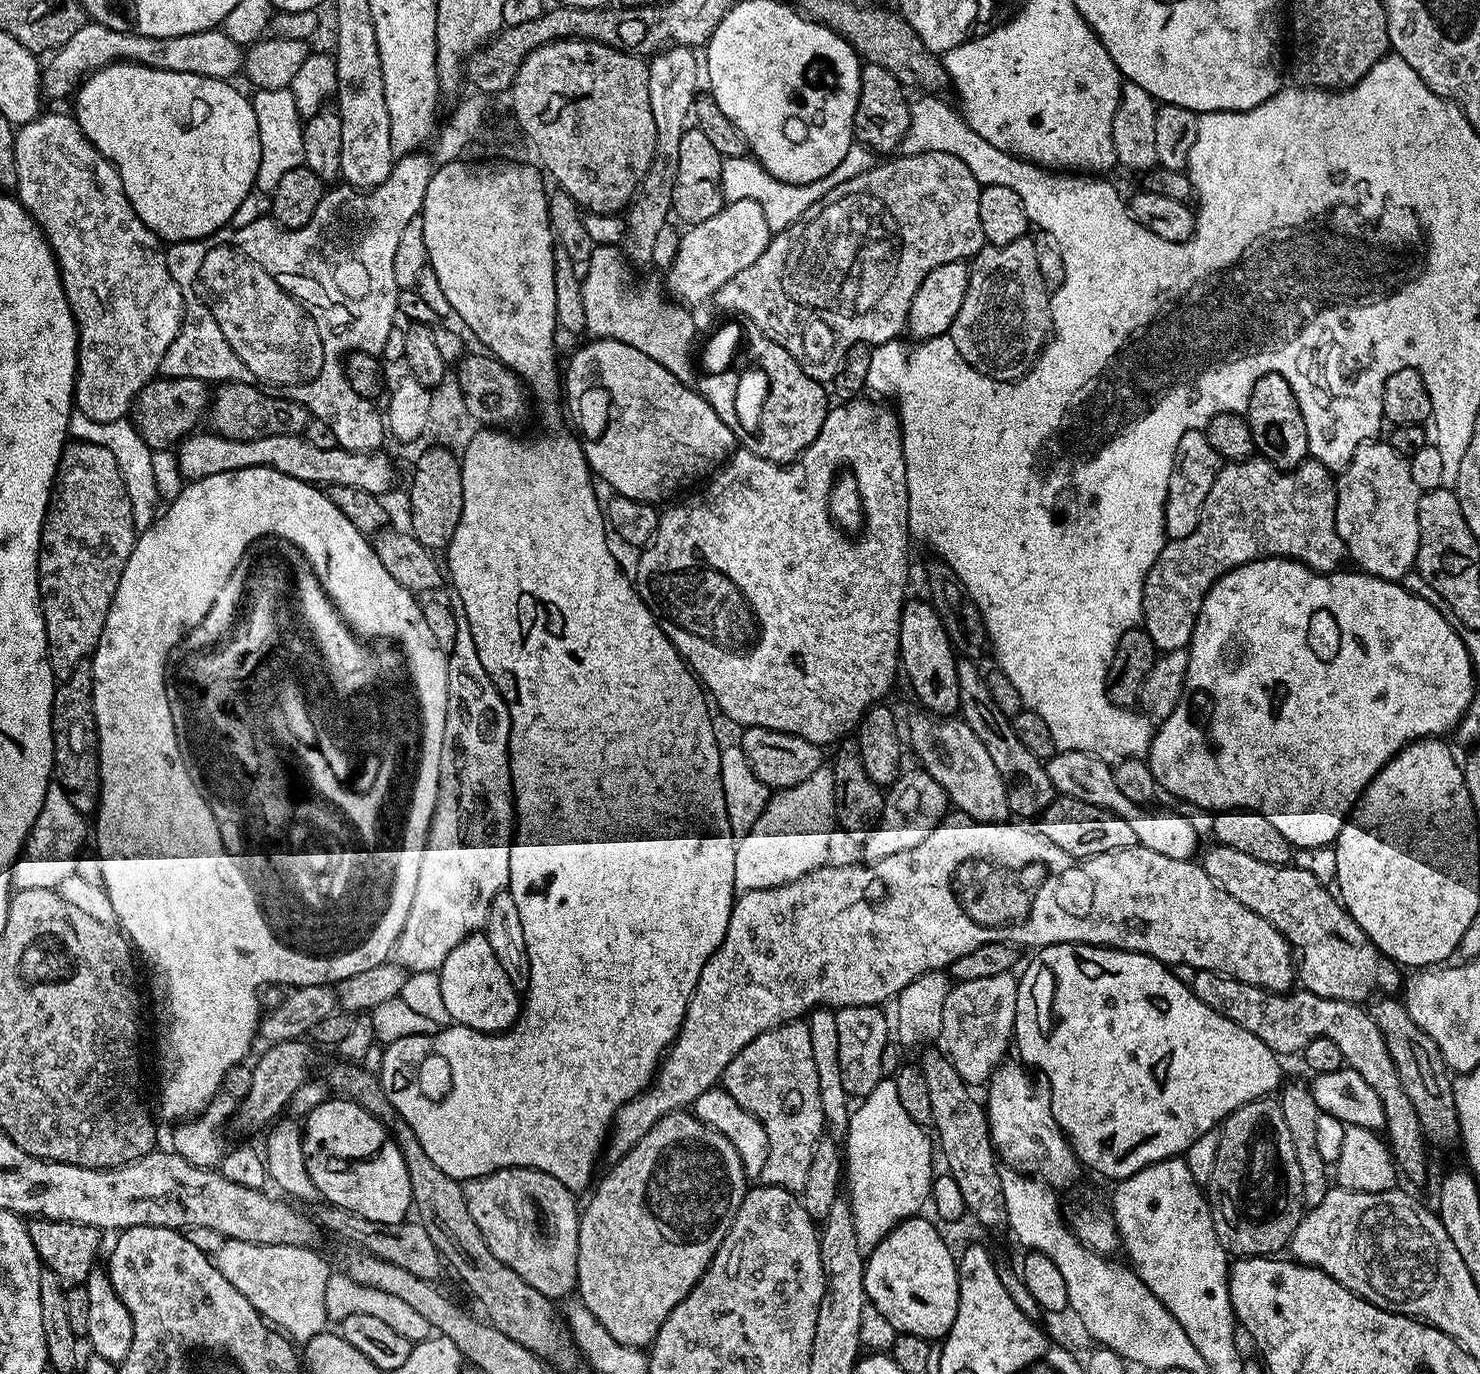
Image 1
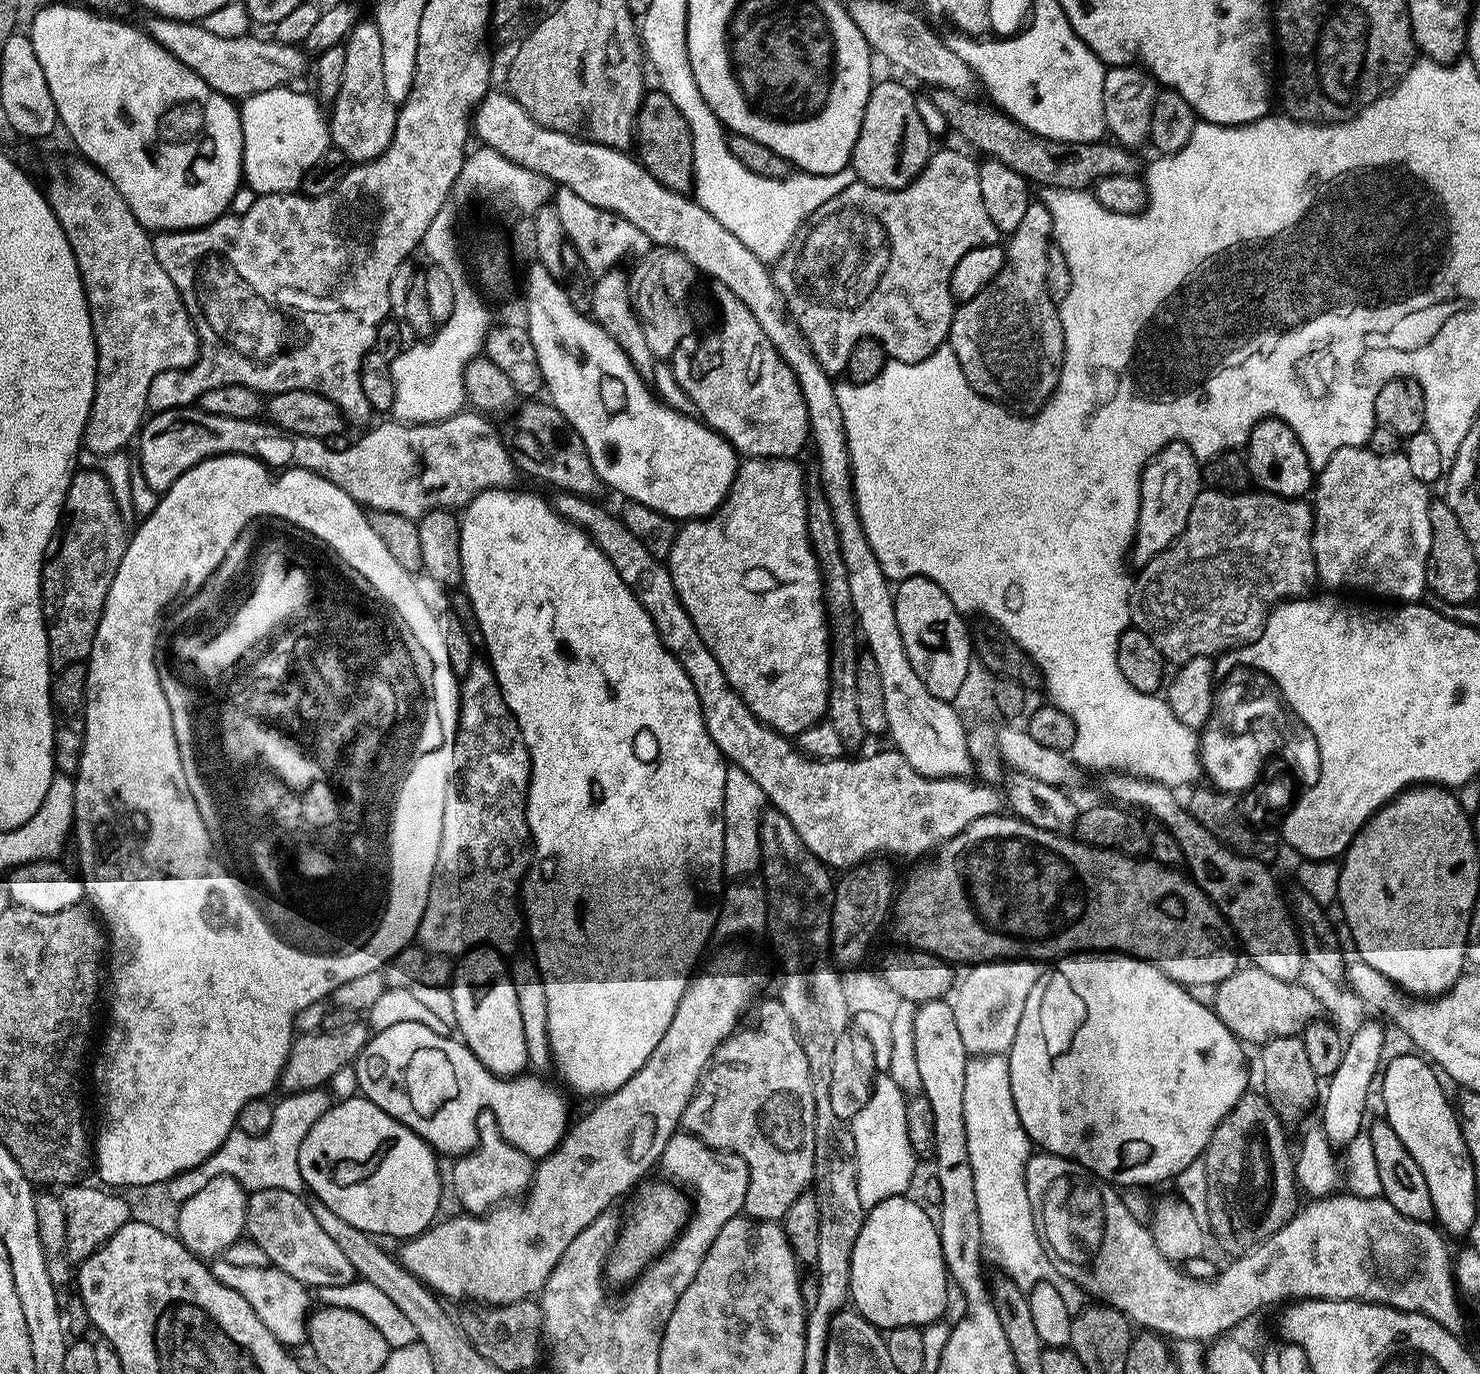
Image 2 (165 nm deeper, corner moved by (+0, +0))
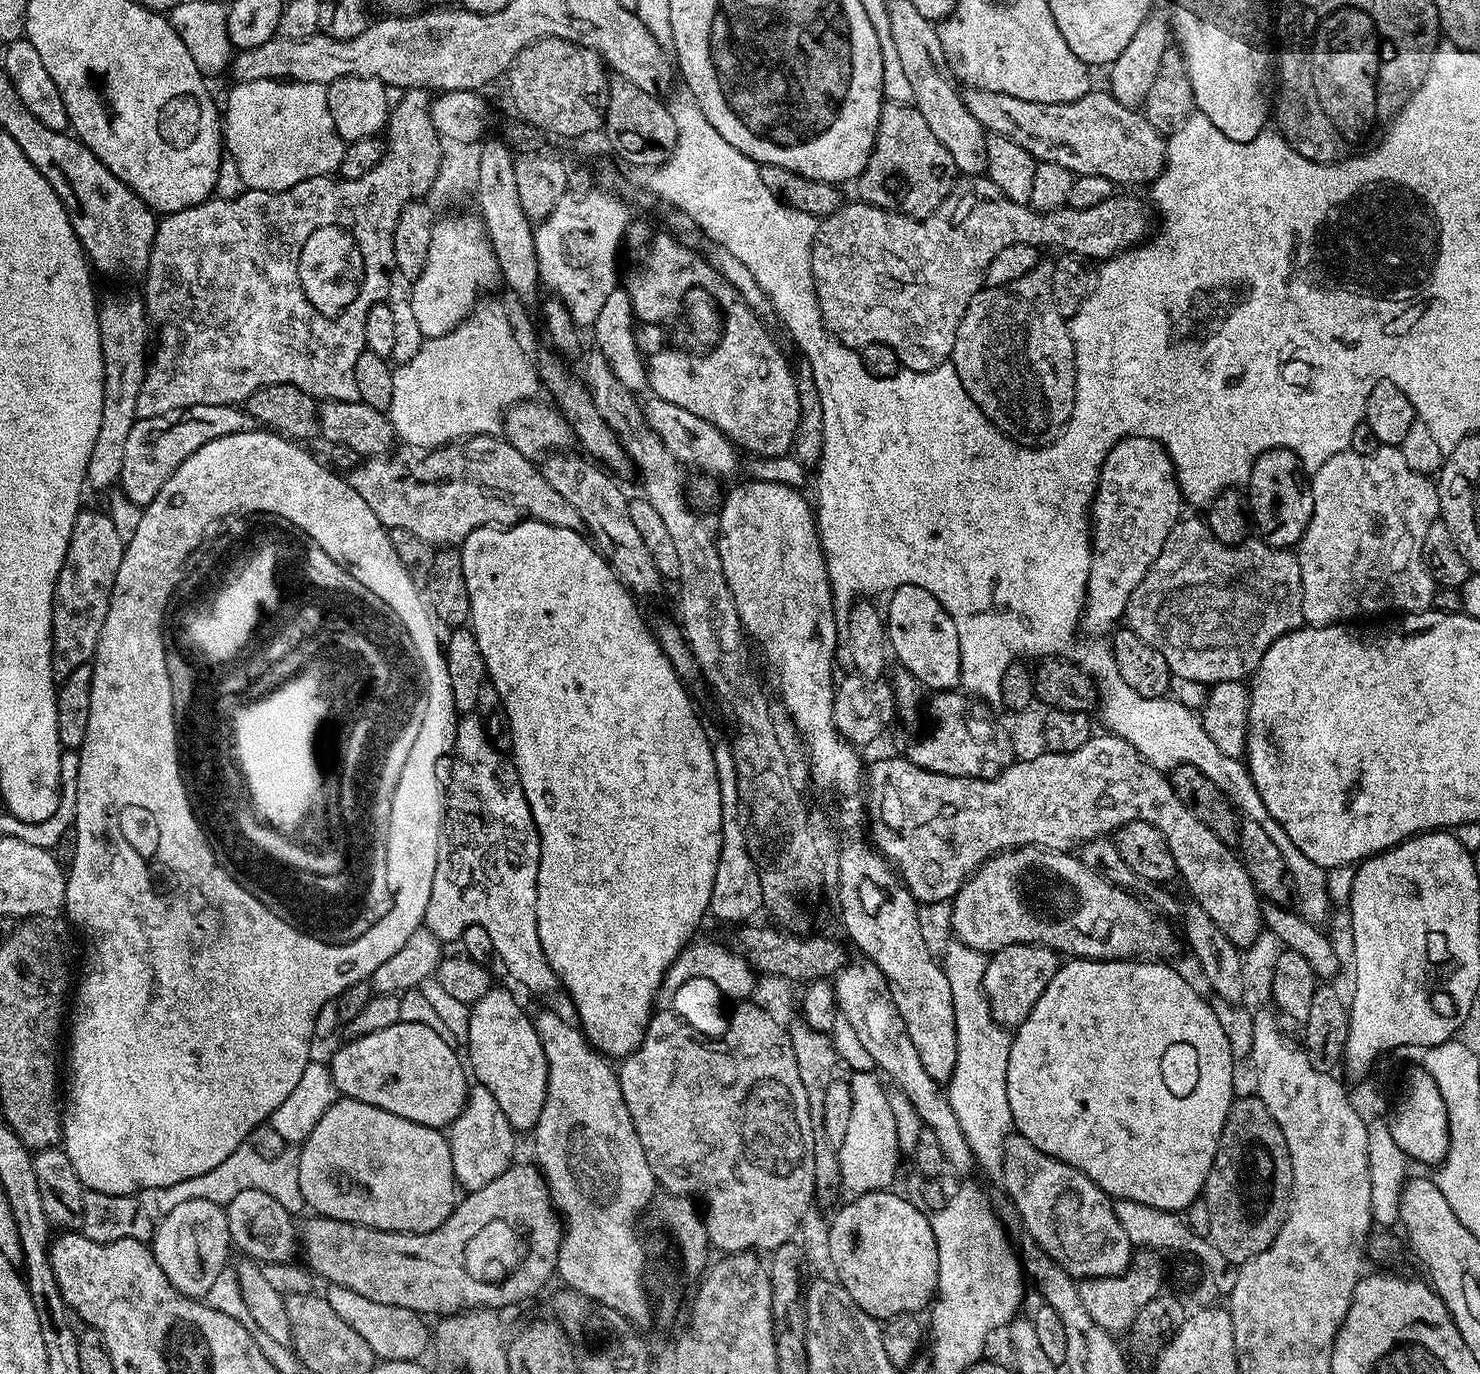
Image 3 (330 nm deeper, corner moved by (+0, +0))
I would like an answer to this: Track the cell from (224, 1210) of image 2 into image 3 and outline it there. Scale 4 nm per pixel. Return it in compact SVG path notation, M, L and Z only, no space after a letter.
M194 1198L163 1213L150 1237L150 1247L166 1278L184 1296L207 1297L214 1278L228 1267L228 1213L221 1205Z

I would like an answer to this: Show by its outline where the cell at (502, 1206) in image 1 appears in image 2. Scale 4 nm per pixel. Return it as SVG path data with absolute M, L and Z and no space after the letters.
M482 1111L476 1119L476 1129L480 1135L476 1147L463 1156L455 1157L452 1168L452 1192L468 1214L483 1214L496 1207L520 1198L527 1193L532 1183L534 1161L531 1156L522 1154L514 1145L504 1141L498 1122L490 1111Z

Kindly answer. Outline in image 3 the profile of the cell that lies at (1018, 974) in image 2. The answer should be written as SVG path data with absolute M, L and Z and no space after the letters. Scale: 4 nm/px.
M1008 944L1002 950L991 953L988 956L983 989L996 1023L1003 1024L1005 1029L1012 1030L1022 1022L1026 1022L1030 1010L1034 1010L1034 1002L1042 998L1042 990L1046 990L1046 986L1054 978L1057 967L1057 953L1041 944Z

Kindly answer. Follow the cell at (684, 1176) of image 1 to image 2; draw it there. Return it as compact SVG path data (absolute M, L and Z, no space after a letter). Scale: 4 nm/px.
M658 1180L654 1181L653 1184L648 1183L643 1183L631 1197L633 1200L632 1205L628 1208L628 1217L626 1215L623 1217L620 1232L616 1235L616 1245L608 1253L606 1276L611 1283L613 1280L614 1283L621 1284L621 1286L631 1284L657 1256L661 1256L680 1237L680 1232L688 1223L690 1215L689 1197L675 1183L664 1182L668 1184L661 1184Z

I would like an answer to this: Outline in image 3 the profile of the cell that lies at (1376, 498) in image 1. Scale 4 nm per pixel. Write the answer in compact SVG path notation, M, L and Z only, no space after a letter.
M1382 446L1378 450L1374 450L1374 454L1358 454L1351 450L1334 454L1327 462L1315 465L1315 471L1310 476L1310 483L1314 510L1304 531L1304 536L1295 549L1296 561L1300 564L1304 624L1314 628L1325 628L1328 624L1355 621L1352 620L1355 616L1376 616L1379 612L1411 614L1431 609L1432 599L1438 585L1424 564L1424 543L1426 542L1426 530L1430 530L1430 526L1440 516L1440 493L1437 485L1429 477L1410 470L1406 458L1402 458L1400 449L1396 446Z

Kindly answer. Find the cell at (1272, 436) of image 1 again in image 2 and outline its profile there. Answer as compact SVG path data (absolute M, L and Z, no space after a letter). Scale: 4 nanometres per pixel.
M1275 418L1257 422L1246 445L1246 461L1257 489L1283 496L1286 500L1304 498L1313 491L1314 466L1308 461L1308 450L1302 446L1300 435L1294 434L1286 422Z

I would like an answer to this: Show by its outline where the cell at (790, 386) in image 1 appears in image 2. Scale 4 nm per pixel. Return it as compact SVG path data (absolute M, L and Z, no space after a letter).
M720 294L716 302L722 312L722 322L716 334L718 362L696 376L692 369L691 343L686 342L676 347L670 357L670 365L678 384L693 402L699 419L720 436L726 437L736 451L743 451L744 444L765 444L767 455L777 458L797 457L804 444L807 445L810 436L806 406L797 379L766 338L762 326L755 321L754 314L750 313L740 298L736 295Z

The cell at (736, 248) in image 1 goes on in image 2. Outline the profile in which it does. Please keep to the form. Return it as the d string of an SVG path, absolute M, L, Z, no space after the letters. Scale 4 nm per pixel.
M652 246L649 249L649 252L637 262L636 269L630 272L628 293L632 295L632 307L635 308L636 316L640 320L642 334L646 334L646 346L652 351L653 357L668 358L676 347L685 343L684 335L692 324L691 318L688 317L688 291L691 290L692 283L698 279L698 273L692 267L692 263L674 248Z

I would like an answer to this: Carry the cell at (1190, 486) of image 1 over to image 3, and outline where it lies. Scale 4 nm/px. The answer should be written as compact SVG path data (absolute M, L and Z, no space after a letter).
M1128 436L1124 440L1119 440L1108 451L1108 456L1100 467L1096 495L1092 498L1090 509L1092 557L1088 589L1084 595L1083 631L1096 632L1092 634L1104 634L1100 633L1104 631L1107 633L1117 623L1115 620L1119 621L1123 617L1130 594L1134 594L1138 582L1146 578L1146 570L1150 570L1154 558L1162 554L1162 546L1166 546L1170 530L1174 530L1174 526L1182 519L1180 504L1182 505L1182 497L1180 484L1176 480L1176 467L1172 464L1167 450L1158 441L1145 436Z

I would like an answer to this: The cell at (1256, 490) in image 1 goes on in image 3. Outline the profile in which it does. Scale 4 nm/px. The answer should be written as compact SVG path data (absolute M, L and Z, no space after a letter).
M1182 518L1170 530L1170 538L1166 538L1162 554L1146 570L1146 578L1130 594L1123 619L1142 642L1150 642L1166 658L1173 677L1181 676L1203 686L1231 680L1244 682L1255 673L1274 641L1304 624L1300 564L1295 551L1271 548L1259 538L1228 547L1214 536L1203 519Z

